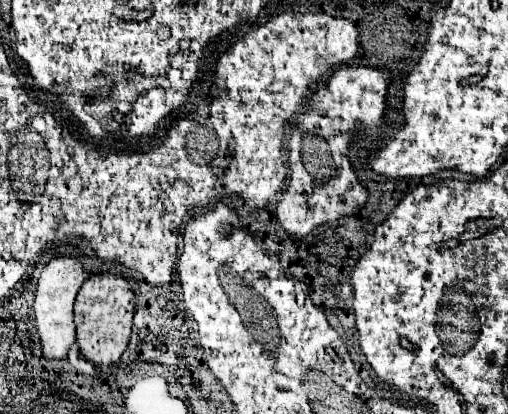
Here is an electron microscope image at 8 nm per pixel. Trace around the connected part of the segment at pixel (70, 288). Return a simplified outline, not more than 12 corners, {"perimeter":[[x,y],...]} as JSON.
{"perimeter":[[78,258],[46,264],[36,286],[42,350],[64,358],[74,340]]}

